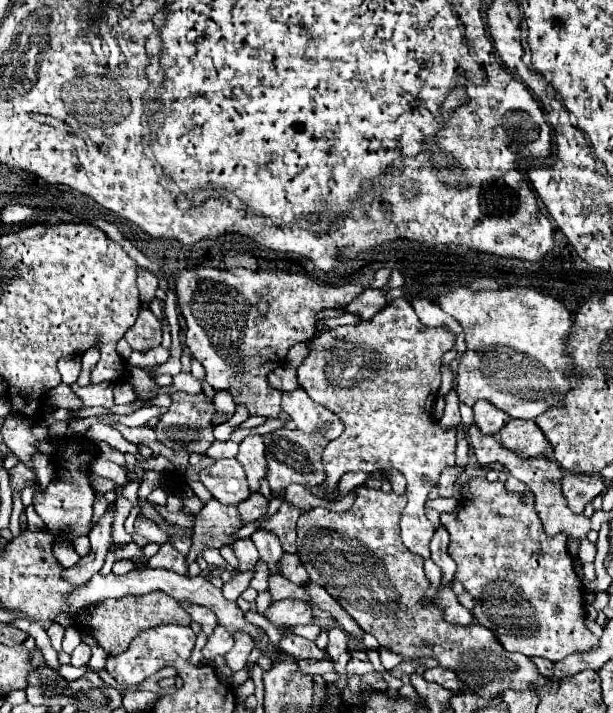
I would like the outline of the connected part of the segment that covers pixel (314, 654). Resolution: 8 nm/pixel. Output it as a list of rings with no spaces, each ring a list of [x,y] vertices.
[[[285,636],[279,646],[295,660],[303,660],[303,658],[323,658],[325,656],[325,650],[319,650],[315,646],[315,642],[311,640],[305,640],[305,638],[299,638],[299,636]]]

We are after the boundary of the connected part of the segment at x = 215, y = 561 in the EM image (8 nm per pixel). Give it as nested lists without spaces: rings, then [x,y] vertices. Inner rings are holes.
[[[205,548],[203,550],[203,559],[208,563],[209,567],[212,568],[214,566],[218,567],[226,567],[226,561],[220,555],[219,550],[212,548]]]

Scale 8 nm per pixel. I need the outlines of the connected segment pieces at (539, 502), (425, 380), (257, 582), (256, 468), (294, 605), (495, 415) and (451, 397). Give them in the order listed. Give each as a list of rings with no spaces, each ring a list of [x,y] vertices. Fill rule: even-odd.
[[[469,426],[469,440],[471,440],[471,448],[475,448],[475,458],[479,460],[479,464],[489,464],[491,460],[501,462],[515,478],[519,478],[521,482],[527,484],[527,488],[535,494],[535,508],[537,514],[545,526],[547,534],[557,534],[557,532],[565,532],[569,538],[579,538],[581,546],[579,546],[579,560],[581,562],[593,562],[595,558],[595,544],[591,544],[587,539],[589,532],[589,518],[585,518],[583,514],[573,514],[567,504],[565,498],[561,494],[561,484],[559,484],[559,464],[555,460],[549,458],[521,458],[517,456],[513,450],[501,448],[501,444],[493,438],[493,436],[485,436],[481,434],[475,426]],[[491,452],[491,454],[489,454]]]
[[[397,298],[369,320],[359,320],[355,326],[339,326],[315,338],[311,342],[309,356],[297,368],[301,388],[317,404],[335,412],[345,424],[345,432],[323,450],[327,490],[333,490],[347,472],[401,472],[407,478],[409,500],[401,514],[401,540],[411,552],[423,558],[429,558],[429,542],[435,532],[435,526],[425,516],[427,494],[437,486],[443,470],[455,464],[455,430],[443,432],[437,424],[433,424],[431,412],[441,384],[441,356],[453,346],[455,334],[451,330],[421,324],[413,306],[405,298]]]
[[[259,562],[253,570],[255,570],[255,576],[250,582],[250,587],[255,588],[257,592],[265,592],[267,590],[267,566]]]
[[[247,436],[239,444],[239,454],[237,454],[239,464],[247,472],[249,488],[251,492],[259,492],[261,480],[267,476],[267,464],[265,464],[265,444],[261,436]]]
[[[277,600],[265,610],[263,616],[279,628],[313,622],[313,614],[309,610],[309,604],[305,604],[301,600]]]
[[[485,400],[477,402],[473,406],[473,412],[475,412],[473,424],[477,424],[477,428],[485,434],[495,434],[509,422],[509,416],[505,412],[499,412],[493,404],[489,404]]]
[[[449,392],[445,396],[445,414],[443,418],[439,420],[439,424],[449,430],[449,428],[457,428],[461,424],[461,414],[459,414],[459,398],[457,398],[457,392]]]

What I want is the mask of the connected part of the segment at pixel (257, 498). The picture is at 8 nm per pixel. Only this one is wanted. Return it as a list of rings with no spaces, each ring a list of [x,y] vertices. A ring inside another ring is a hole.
[[[251,494],[247,500],[243,500],[243,502],[237,506],[237,510],[239,510],[239,514],[241,514],[241,518],[243,518],[245,522],[255,522],[255,520],[259,520],[261,516],[267,514],[267,506],[269,506],[269,502],[267,502],[265,496],[261,496],[261,494]]]

